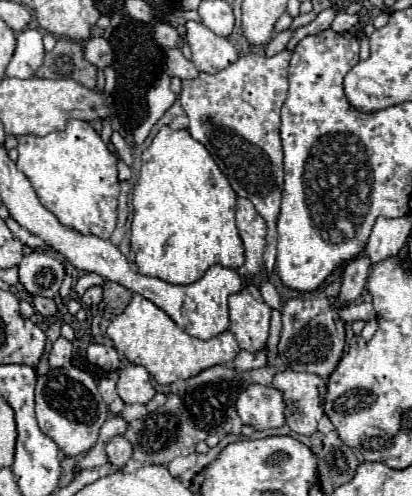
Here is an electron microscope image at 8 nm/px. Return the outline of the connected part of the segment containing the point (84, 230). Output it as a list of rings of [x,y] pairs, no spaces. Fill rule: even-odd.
[[[70,120],[64,130],[46,136],[24,134],[18,138],[18,154],[16,166],[30,178],[38,200],[60,220],[60,224],[78,234],[94,234],[104,240],[110,238],[116,228],[120,190],[116,158],[88,122]]]

